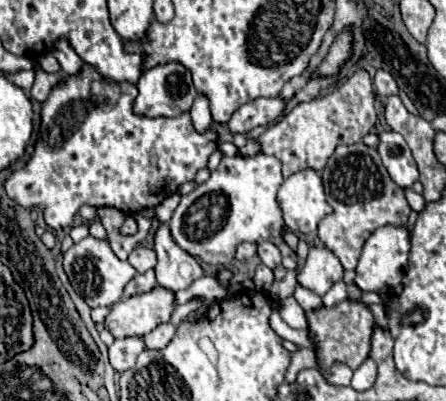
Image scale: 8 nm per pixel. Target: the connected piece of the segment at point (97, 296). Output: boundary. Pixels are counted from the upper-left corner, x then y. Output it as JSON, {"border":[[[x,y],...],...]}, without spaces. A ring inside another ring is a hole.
{"border":[[[91,234],[87,238],[83,238],[81,242],[73,244],[65,254],[63,254],[63,268],[65,274],[69,276],[71,286],[75,288],[75,292],[91,306],[111,306],[115,304],[121,294],[125,284],[137,274],[137,270],[129,264],[129,262],[121,262],[113,250],[109,248],[109,244],[105,240],[93,238]]]}

